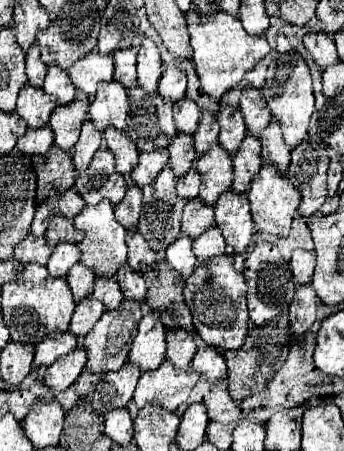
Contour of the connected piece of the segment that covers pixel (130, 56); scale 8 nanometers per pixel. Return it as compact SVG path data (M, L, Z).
M127 48L127 50L117 50L113 52L113 60L115 60L115 80L121 82L127 90L131 86L137 84L137 74L135 74L135 50Z

